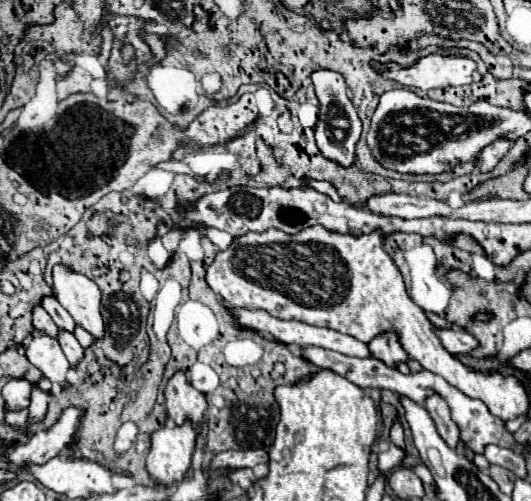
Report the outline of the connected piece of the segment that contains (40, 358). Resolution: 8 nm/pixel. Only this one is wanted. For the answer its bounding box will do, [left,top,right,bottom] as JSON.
[25,331,71,387]

